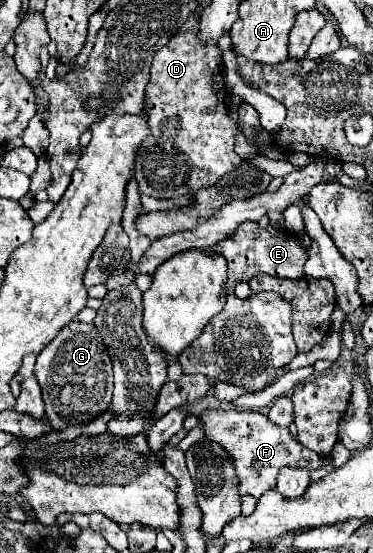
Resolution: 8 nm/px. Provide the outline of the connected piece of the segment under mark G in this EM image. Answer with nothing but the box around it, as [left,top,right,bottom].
[34,321,112,431]

